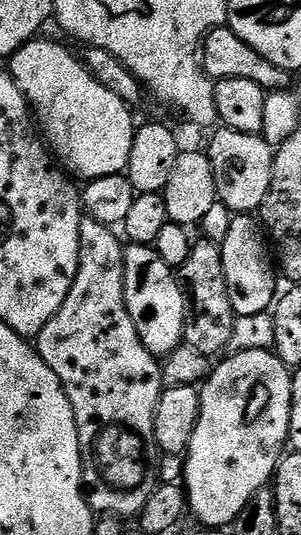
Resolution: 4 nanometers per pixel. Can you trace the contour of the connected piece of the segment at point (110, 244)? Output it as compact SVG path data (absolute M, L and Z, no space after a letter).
M83 218L80 225L78 272L74 284L56 317L52 317L52 321L48 321L48 325L44 325L44 329L36 336L36 350L48 369L56 373L72 405L80 437L83 482L93 488L88 493L91 510L99 514L112 513L133 518L142 512L160 481L158 465L161 458L155 429L156 405L162 396L164 384L162 363L148 350L144 341L140 341L140 333L136 333L136 325L132 325L132 317L126 308L126 253L123 240L120 235L118 240L116 232L114 227L106 227L100 221Z

